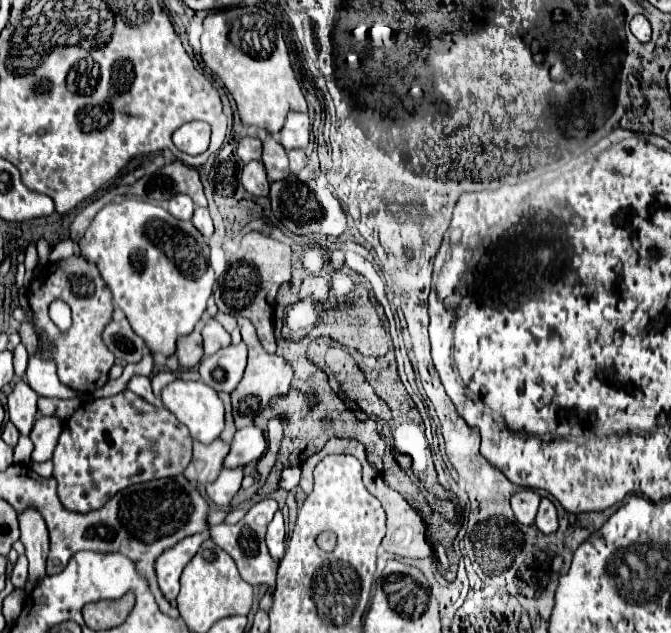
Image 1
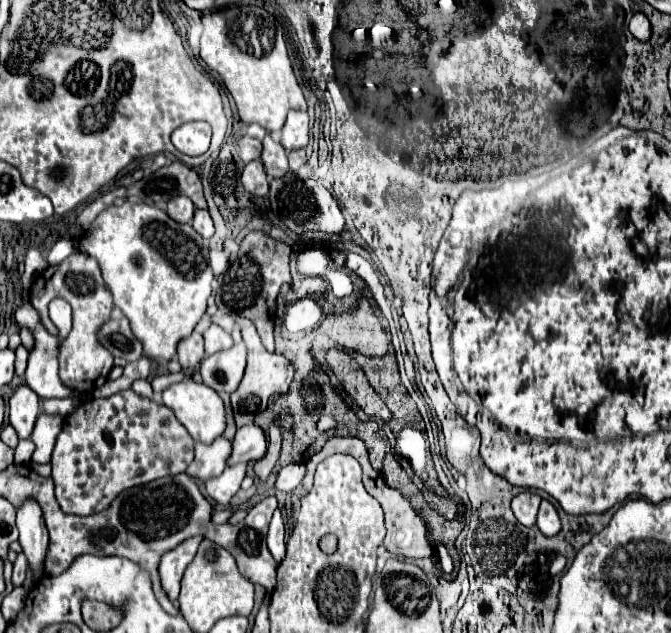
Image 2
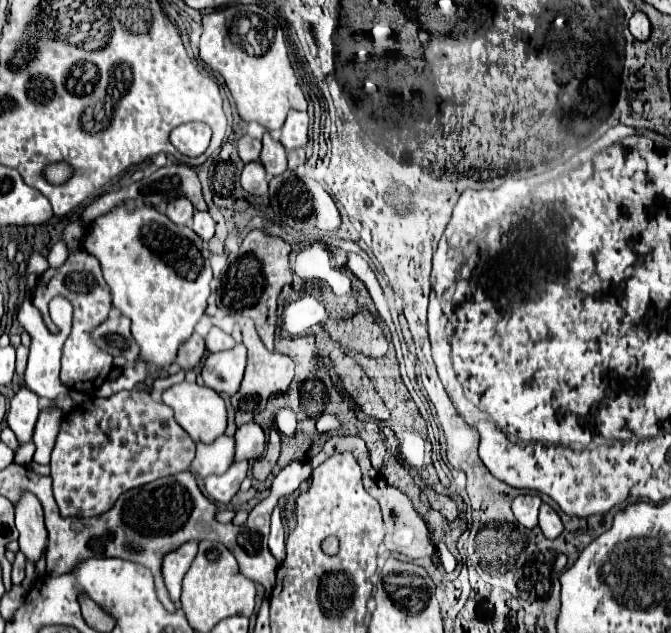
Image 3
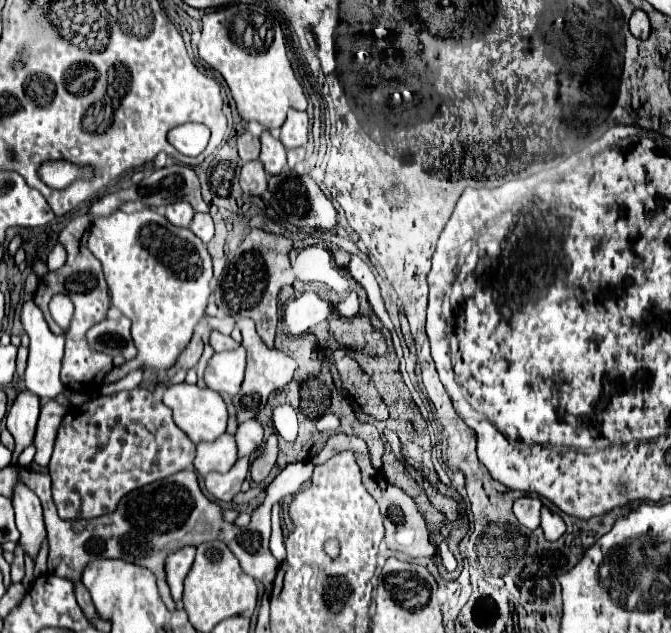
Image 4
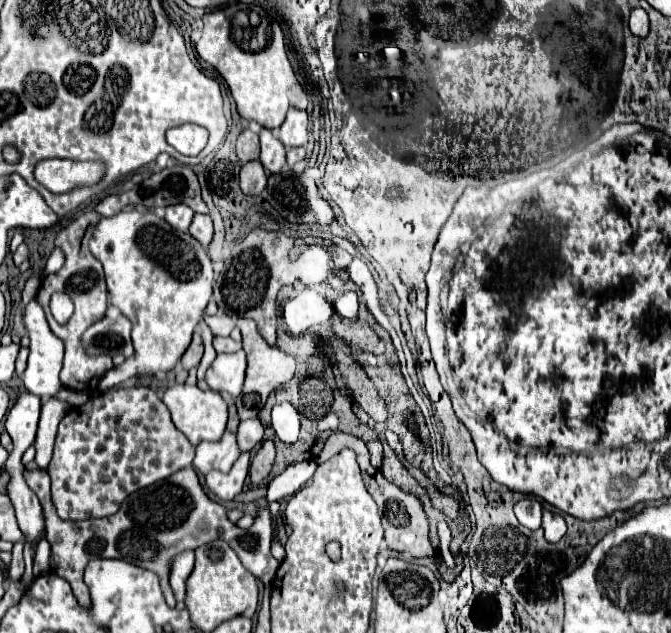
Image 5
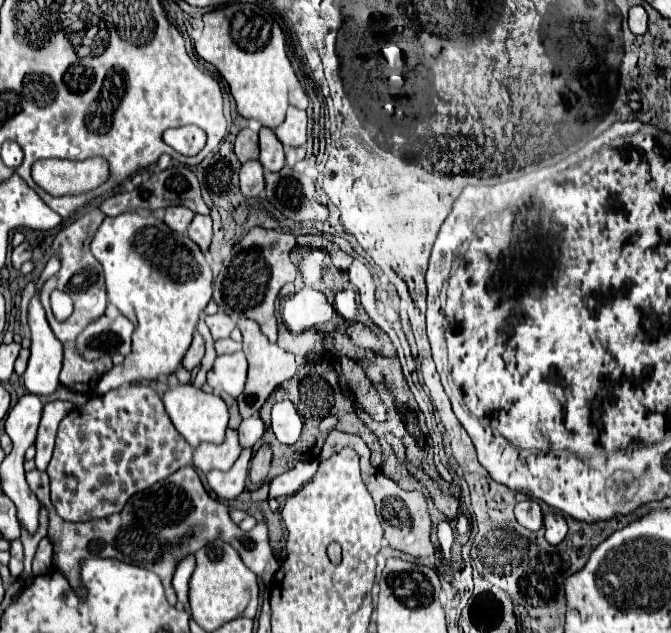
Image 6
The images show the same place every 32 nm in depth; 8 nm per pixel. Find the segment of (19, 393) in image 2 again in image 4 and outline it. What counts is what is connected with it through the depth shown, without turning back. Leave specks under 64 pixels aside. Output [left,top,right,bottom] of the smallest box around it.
[6,390,40,468]

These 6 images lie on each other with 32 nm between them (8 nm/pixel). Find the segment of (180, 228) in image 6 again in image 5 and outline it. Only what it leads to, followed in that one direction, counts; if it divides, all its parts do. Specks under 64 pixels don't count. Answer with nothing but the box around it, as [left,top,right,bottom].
[166,204,194,232]

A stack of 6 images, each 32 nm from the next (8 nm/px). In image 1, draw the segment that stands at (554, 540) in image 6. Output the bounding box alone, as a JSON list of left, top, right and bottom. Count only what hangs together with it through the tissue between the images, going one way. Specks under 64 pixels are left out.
[536,498,558,534]

